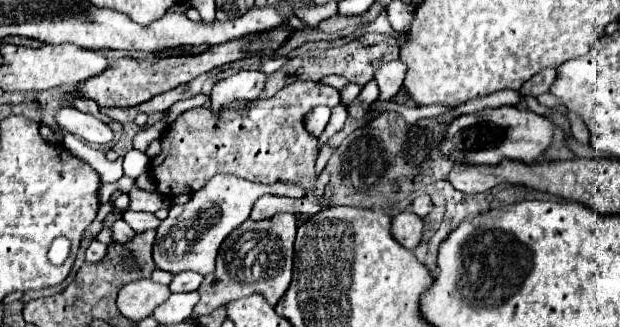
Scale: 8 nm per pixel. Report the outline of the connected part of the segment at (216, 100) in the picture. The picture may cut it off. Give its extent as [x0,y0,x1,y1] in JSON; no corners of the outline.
[209,71,267,117]

